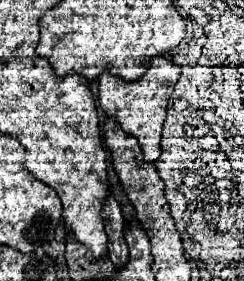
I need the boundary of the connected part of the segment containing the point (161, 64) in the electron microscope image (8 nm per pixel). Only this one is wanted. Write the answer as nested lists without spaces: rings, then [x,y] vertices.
[[[159,55],[159,57],[151,59],[147,73],[137,81],[125,81],[121,77],[115,77],[115,75],[107,73],[107,71],[99,77],[101,109],[109,117],[115,117],[125,133],[137,137],[137,141],[143,149],[143,155],[149,163],[155,163],[161,155],[161,145],[159,145],[161,129],[163,129],[169,97],[173,93],[175,83],[179,81],[179,75],[181,75],[181,67]]]

